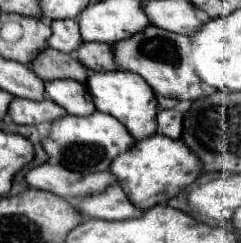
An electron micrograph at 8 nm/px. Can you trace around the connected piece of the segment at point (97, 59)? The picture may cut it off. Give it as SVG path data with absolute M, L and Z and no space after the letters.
M85 42L77 50L77 58L93 72L113 72L117 64L113 64L113 44Z

